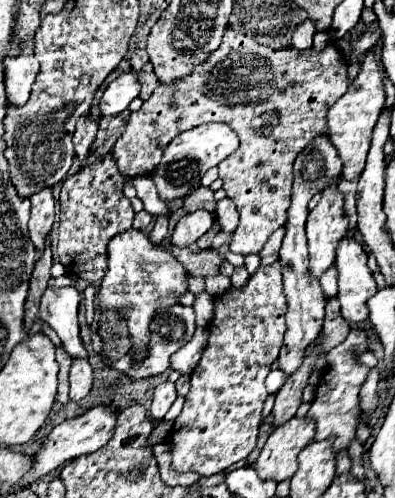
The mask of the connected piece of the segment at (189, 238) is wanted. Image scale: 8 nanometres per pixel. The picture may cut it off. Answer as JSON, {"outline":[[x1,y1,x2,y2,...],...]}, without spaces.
{"outline":[[197,210,193,214,185,214,173,232,173,246,189,246,197,242,209,228,213,226,213,214,207,210]]}

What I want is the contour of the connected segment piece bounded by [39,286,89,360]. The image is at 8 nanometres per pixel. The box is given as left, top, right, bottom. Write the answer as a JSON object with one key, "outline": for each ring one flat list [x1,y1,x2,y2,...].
{"outline":[[73,286,59,288,59,290,47,288,41,298,39,318,57,332,63,348,71,358,87,360,89,352,83,348,81,336,79,336,79,320,77,320,79,300,81,300,81,294]]}

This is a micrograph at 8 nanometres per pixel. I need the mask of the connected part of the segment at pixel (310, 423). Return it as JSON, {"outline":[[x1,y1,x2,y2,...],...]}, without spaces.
{"outline":[[291,418,289,422,277,426,273,430,273,434,269,436,267,444,263,446,261,456,259,456,259,460,255,462,253,468,257,470,257,474,263,480,273,478,273,480,281,482,281,480,291,478,297,472,297,456,299,456,299,452,311,442,313,436,315,436,315,420,313,418]]}

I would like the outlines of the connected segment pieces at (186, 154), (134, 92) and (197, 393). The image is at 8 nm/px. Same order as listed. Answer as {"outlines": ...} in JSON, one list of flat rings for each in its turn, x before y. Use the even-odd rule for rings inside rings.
{"outlines":[[[201,124,193,130,187,130,187,132,179,134,165,148,161,164,151,174,151,178,153,178,153,182,159,190,161,200,171,204,175,200,185,198,191,190,201,186,201,176,209,168,217,166,221,160,231,156,231,152,235,152,235,148,239,148,239,138,227,124]],[[129,72,129,74,121,74,117,80,113,80,105,92,103,98,99,102,101,114,103,116,115,116,121,114,123,110,129,108,129,104,139,96,141,92,141,82,137,78,137,72]],[[281,264,259,266,243,288,231,286,215,296,215,316,209,324,209,342,201,362,191,374,191,390,185,396,181,416,169,434,173,468,213,476,245,460,259,434,261,410,269,392,265,378,279,356,285,334,287,300,283,296]]]}

